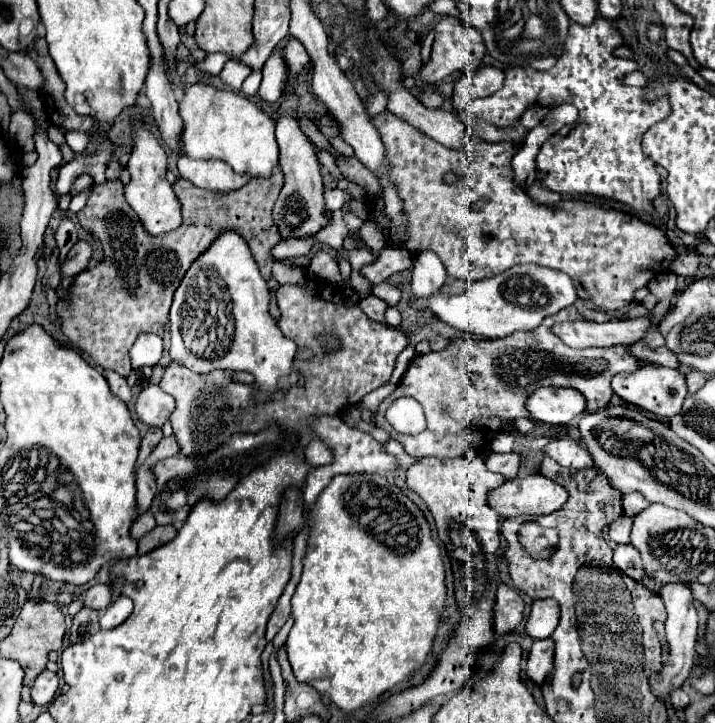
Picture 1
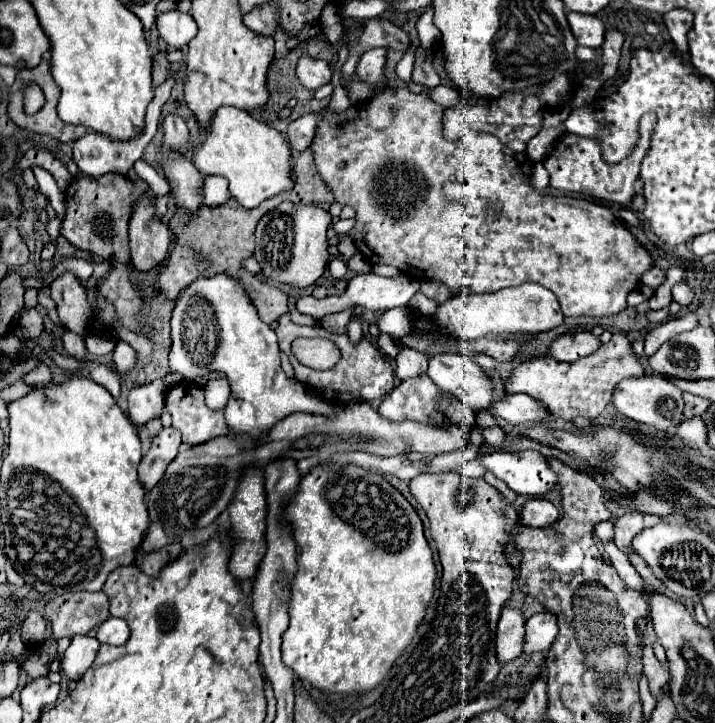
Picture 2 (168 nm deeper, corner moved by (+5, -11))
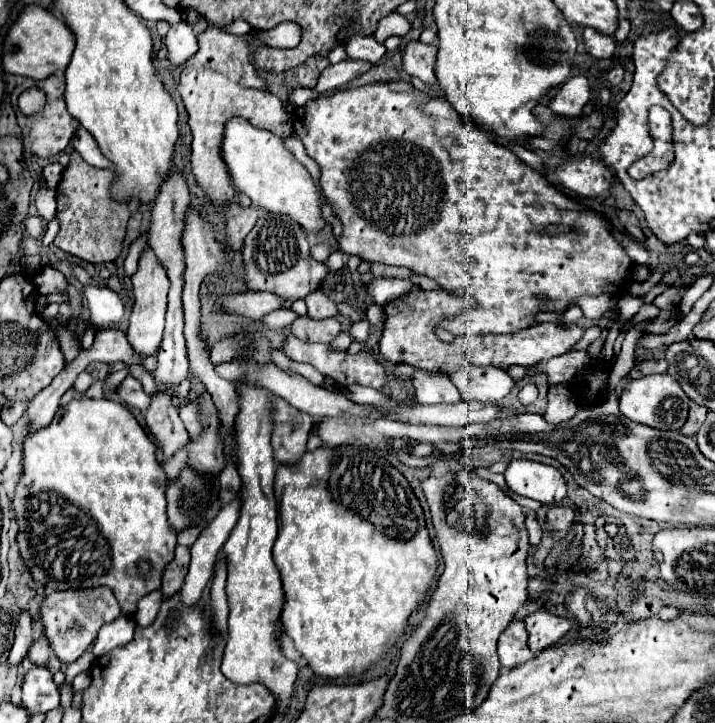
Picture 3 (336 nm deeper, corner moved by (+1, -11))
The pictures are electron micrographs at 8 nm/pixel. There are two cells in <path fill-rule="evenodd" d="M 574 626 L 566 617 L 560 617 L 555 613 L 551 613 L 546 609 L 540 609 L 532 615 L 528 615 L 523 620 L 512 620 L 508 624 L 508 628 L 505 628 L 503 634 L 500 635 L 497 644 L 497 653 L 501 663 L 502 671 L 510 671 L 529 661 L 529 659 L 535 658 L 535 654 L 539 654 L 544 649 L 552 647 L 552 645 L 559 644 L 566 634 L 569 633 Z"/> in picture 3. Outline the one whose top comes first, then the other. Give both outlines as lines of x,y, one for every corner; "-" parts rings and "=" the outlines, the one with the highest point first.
540,609
524,619
529,634
528,646
535,654
559,644
574,626
566,617
560,617
546,609
=
512,620
500,635
497,653
502,671
510,671
535,658
528,646
529,634
523,620

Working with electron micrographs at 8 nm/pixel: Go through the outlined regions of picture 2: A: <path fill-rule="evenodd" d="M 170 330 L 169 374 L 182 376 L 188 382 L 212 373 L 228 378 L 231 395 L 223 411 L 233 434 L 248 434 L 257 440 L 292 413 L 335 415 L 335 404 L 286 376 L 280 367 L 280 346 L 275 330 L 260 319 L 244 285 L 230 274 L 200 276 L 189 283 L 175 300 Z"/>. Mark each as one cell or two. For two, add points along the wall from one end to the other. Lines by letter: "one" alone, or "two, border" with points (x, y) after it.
A: one

